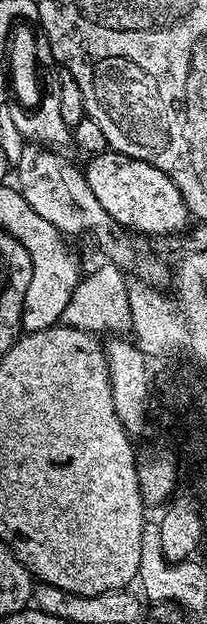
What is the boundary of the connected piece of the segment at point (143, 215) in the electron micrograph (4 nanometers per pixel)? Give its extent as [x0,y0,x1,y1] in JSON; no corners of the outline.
[83,150,190,237]

